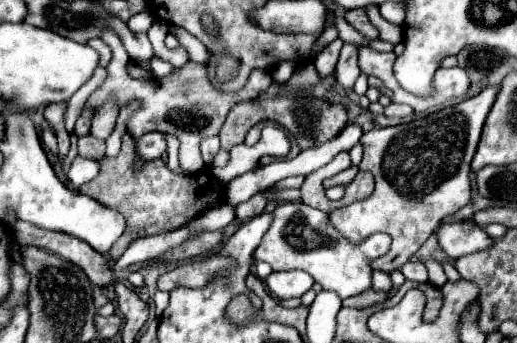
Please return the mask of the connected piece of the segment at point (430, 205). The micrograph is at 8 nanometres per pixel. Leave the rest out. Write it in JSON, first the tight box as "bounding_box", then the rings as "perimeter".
{"bounding_box":[329,86,499,270],"perimeter":[[[487,86],[481,94],[453,108],[427,114],[405,126],[377,128],[361,136],[365,152],[359,170],[369,170],[375,176],[375,190],[369,198],[335,210],[329,220],[353,242],[363,242],[375,232],[385,232],[393,238],[391,250],[371,262],[373,270],[397,270],[397,256],[401,268],[425,244],[445,216],[451,216],[469,204],[469,164],[497,92],[499,86]]]}

